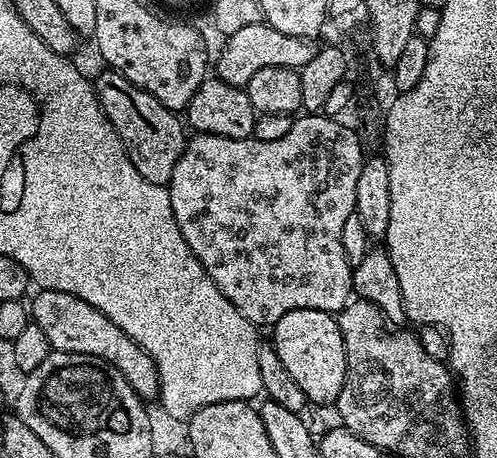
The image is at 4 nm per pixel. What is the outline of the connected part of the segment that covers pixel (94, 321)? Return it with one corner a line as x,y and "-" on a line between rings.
46,288
38,293
31,303
31,320
39,326
39,330
43,330
43,334
47,334
47,342
52,351
91,354
111,362
111,366
118,368
131,382
135,394
139,394
146,402
152,401
152,396
154,399
160,393
159,370
151,354
127,338
127,334
119,330
119,326
115,326
107,314
95,310
95,306
83,302
83,298
75,294
63,294
63,290

